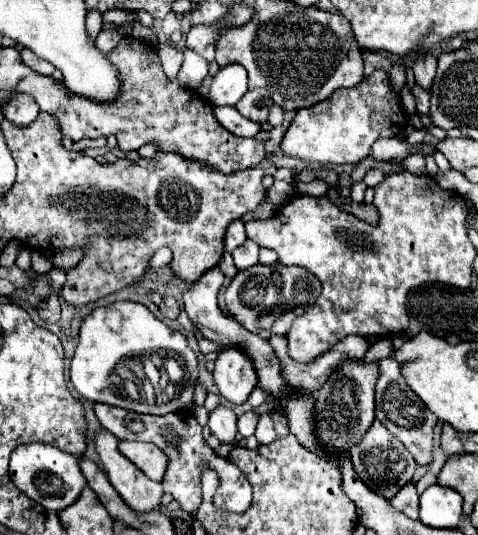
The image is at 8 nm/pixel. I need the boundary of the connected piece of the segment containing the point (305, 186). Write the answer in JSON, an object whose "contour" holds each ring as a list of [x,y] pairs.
{"contour":[[[314,179],[310,183],[296,183],[294,187],[296,187],[298,195],[314,195],[314,197],[322,197],[328,191],[328,185],[320,179]]]}

